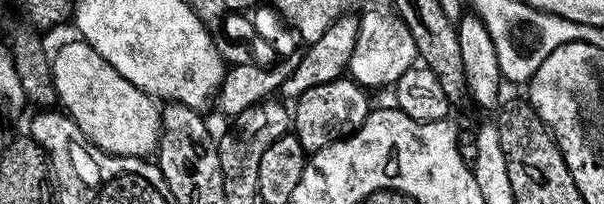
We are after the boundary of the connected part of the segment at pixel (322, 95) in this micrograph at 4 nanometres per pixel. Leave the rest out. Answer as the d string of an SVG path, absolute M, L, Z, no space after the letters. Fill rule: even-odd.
M346 75L332 83L320 83L320 87L308 87L308 91L300 94L292 105L292 132L302 149L307 154L318 153L326 145L359 129L365 123L366 116L372 112L372 104L366 98L366 93L363 86ZM342 101L346 101L346 105ZM345 109L346 117L342 117Z

